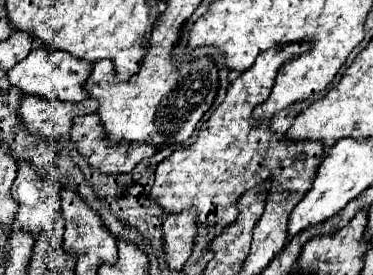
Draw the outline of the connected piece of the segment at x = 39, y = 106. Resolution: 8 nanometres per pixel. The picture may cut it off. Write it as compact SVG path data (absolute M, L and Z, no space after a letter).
M24 97L22 99L22 105L20 105L20 119L24 121L26 129L30 133L44 133L44 135L50 135L50 137L62 137L64 133L70 131L72 127L72 119L76 115L88 115L88 113L96 113L98 109L98 101L88 97L76 105L68 105L68 101L44 101L44 97Z

